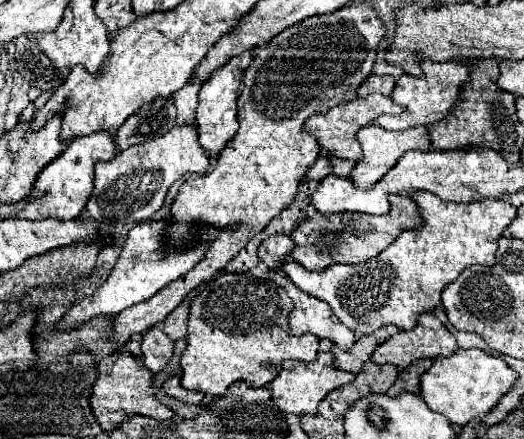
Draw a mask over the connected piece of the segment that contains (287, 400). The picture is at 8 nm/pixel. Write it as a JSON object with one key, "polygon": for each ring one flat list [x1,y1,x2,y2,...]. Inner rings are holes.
{"polygon":[[319,353,313,363,301,363,301,361,293,361,293,359,285,361,279,375,273,379,273,385,269,385,269,391,273,393,273,403,277,403,277,407,281,407,281,411,293,413,293,415,303,415,303,413,315,415,319,401,327,393,331,393,333,389,337,389,353,379,355,379,353,373,333,367,331,353]]}

